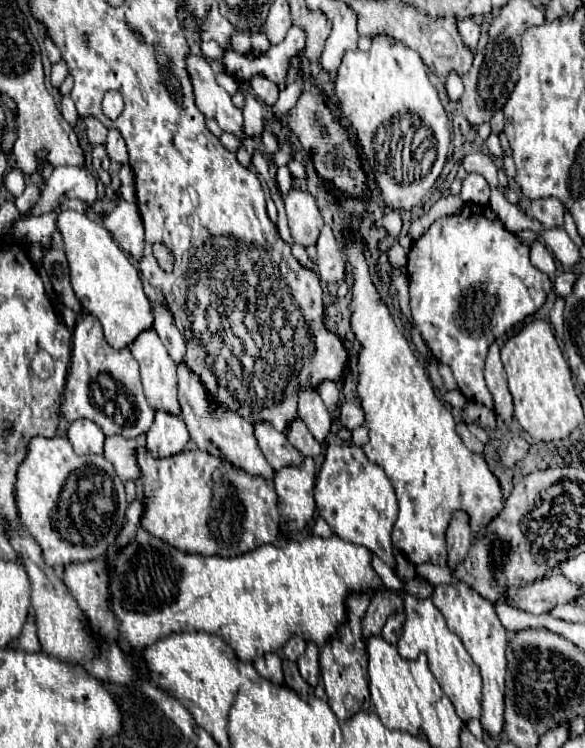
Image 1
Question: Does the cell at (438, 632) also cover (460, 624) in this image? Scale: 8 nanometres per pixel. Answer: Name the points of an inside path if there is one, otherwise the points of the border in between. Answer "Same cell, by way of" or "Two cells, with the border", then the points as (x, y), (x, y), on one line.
Two cells, with the border (432, 599), (433, 604), (445, 617), (447, 626), (459, 636), (461, 642), (465, 645), (465, 650), (467, 650), (473, 662), (479, 667), (481, 675)

